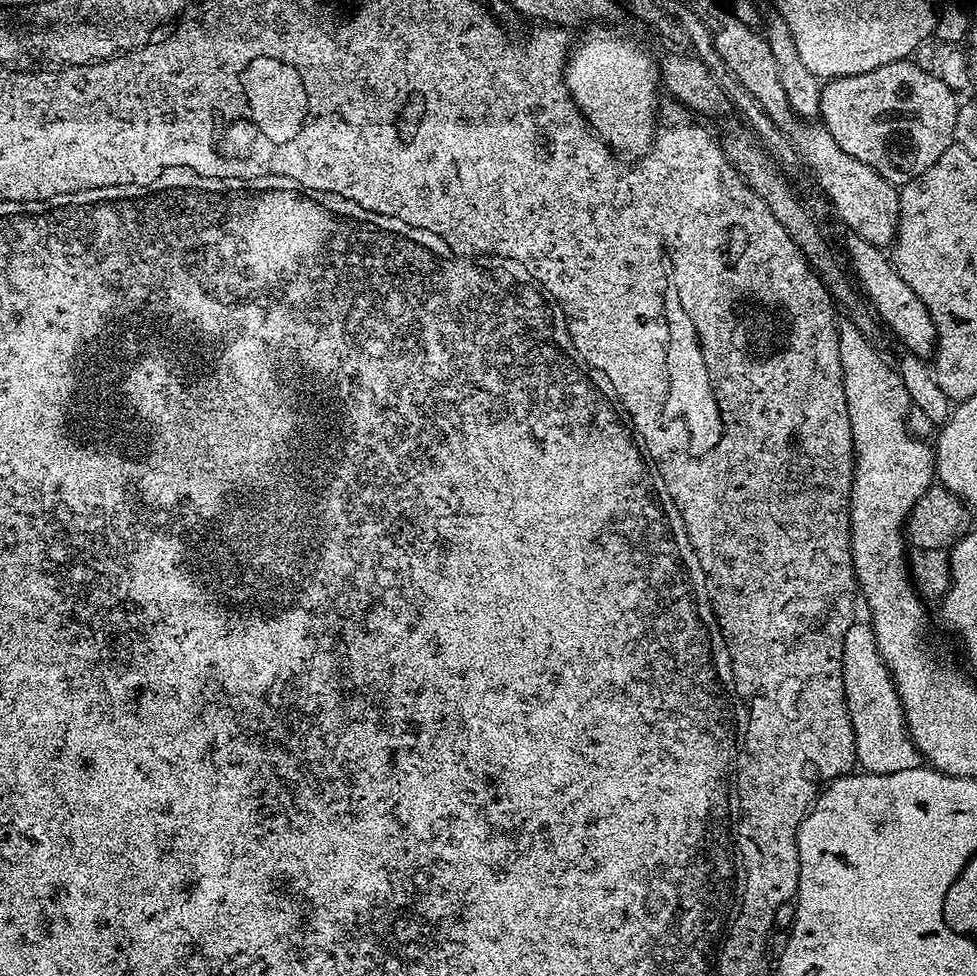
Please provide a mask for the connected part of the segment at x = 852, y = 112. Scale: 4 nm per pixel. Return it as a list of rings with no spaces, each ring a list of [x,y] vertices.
[[[911,59],[890,62],[886,66],[878,66],[878,70],[870,70],[866,74],[843,76],[837,80],[827,81],[820,90],[820,114],[822,127],[826,129],[850,154],[850,158],[858,158],[858,162],[866,162],[891,184],[903,186],[908,184],[918,174],[930,170],[946,149],[954,144],[954,122],[958,118],[957,93],[942,82],[939,75],[927,72],[924,68],[912,64]]]

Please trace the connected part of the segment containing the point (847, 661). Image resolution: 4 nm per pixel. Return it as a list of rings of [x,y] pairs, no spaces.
[[[853,622],[846,630],[842,646],[842,678],[846,690],[846,706],[854,726],[856,764],[870,774],[898,774],[902,770],[921,767],[920,751],[908,733],[902,702],[890,670],[878,650],[871,623]]]

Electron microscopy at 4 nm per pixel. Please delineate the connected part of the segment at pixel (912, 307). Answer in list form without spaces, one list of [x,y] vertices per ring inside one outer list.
[[[848,234],[845,237],[844,252],[848,255],[849,262],[852,263],[852,270],[850,266],[851,275],[854,277],[864,300],[867,301],[872,312],[878,317],[879,323],[886,326],[886,328],[888,324],[889,330],[908,347],[905,349],[911,355],[921,358],[931,357],[936,351],[936,327],[926,310],[926,306],[922,306],[922,298],[918,298],[918,294],[914,294],[914,290],[910,290],[910,286],[906,286],[906,282],[902,282],[902,278],[896,267],[892,265],[891,259],[881,249],[857,236]]]

